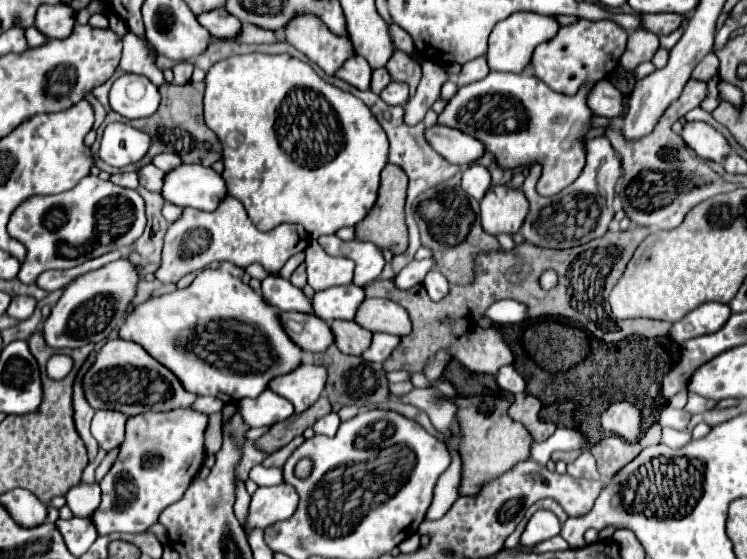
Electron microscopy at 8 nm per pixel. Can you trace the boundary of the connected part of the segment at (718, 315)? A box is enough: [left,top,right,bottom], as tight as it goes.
[669,302,731,344]

